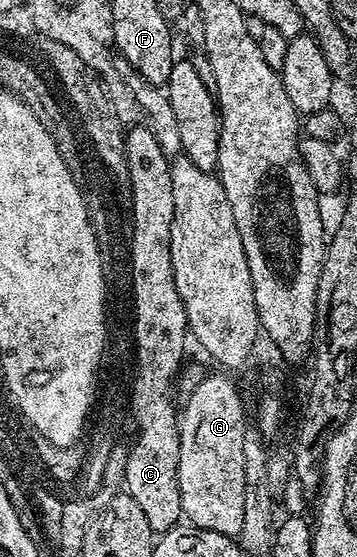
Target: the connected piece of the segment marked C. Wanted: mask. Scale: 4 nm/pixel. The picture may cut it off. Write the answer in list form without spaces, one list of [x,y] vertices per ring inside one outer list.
[[[142,125],[128,128],[124,136],[127,141],[127,165],[130,175],[130,197],[132,199],[134,240],[134,258],[136,259],[138,308],[135,311],[136,325],[135,362],[142,376],[137,385],[136,410],[132,416],[137,420],[137,439],[132,440],[127,459],[127,473],[123,480],[124,490],[135,497],[139,509],[147,517],[147,525],[155,533],[170,531],[182,522],[181,498],[179,497],[179,445],[181,428],[179,409],[173,405],[173,382],[177,379],[177,370],[181,367],[181,358],[185,355],[185,338],[190,338],[189,322],[179,289],[175,285],[175,273],[171,261],[171,225],[175,217],[175,193],[171,193],[171,159],[165,156],[161,143],[153,131]]]

